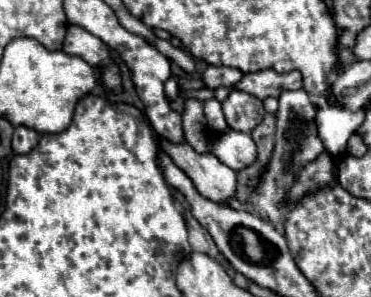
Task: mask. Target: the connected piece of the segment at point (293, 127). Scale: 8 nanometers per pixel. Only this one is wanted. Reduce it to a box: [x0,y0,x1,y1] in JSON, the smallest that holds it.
[256,89,324,225]

